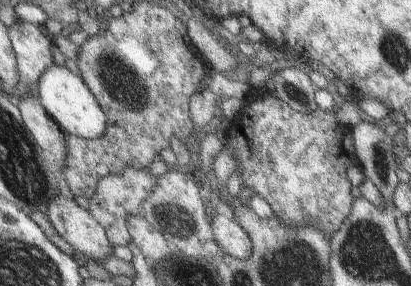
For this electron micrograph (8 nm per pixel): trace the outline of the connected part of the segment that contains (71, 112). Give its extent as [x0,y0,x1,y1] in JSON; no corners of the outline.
[38,64,108,139]

